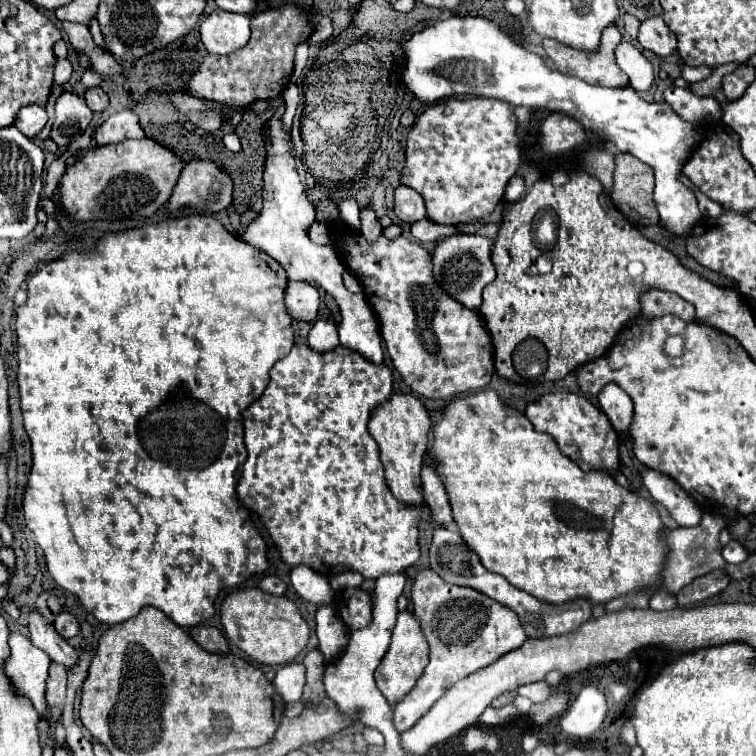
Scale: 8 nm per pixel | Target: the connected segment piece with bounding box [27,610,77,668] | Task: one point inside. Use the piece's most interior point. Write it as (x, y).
(42, 633)

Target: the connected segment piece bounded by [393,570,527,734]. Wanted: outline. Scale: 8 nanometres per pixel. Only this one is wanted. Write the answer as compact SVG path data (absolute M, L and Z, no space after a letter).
M421 570L417 574L411 602L415 614L421 618L431 656L415 688L393 706L393 724L399 734L409 730L457 680L485 668L501 654L515 650L527 640L527 634L519 624L519 616L509 606L499 604L473 588L449 584L433 570Z

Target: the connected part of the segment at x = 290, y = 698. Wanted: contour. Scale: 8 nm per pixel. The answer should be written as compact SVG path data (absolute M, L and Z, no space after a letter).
M289 662L281 666L277 670L273 686L285 702L299 702L305 688L305 666L301 662Z

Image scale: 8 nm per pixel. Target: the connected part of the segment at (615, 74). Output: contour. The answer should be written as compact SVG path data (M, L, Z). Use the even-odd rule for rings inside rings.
M609 26L607 30L603 30L599 54L583 54L567 46L559 46L559 42L551 42L549 38L543 40L543 48L559 72L575 74L587 84L625 88L629 86L629 78L627 74L623 74L623 70L619 70L615 62L615 48L621 44L621 40L623 36L617 26Z

